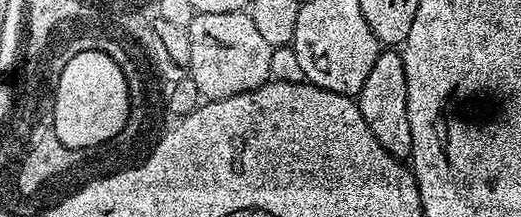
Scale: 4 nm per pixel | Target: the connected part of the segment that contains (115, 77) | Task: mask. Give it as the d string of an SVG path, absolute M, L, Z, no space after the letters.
M100 50L81 51L69 60L55 89L52 110L56 135L61 142L83 144L92 150L121 131L129 107L128 83L110 54Z

